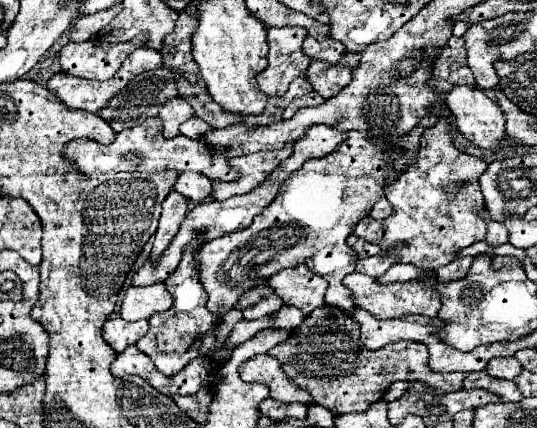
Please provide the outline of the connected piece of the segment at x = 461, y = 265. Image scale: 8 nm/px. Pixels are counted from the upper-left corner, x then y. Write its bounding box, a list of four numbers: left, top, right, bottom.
[436,257,474,283]

